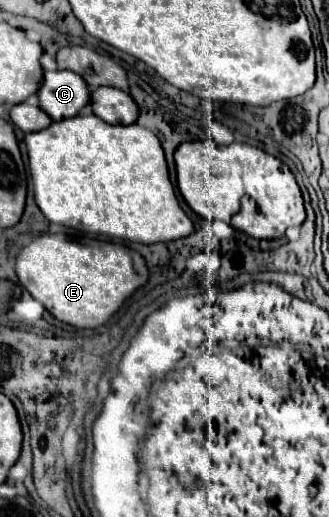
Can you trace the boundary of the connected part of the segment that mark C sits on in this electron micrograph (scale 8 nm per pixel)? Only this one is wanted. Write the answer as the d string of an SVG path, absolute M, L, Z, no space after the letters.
M71 71L45 73L43 85L37 95L41 109L53 121L75 117L91 97L85 79Z

